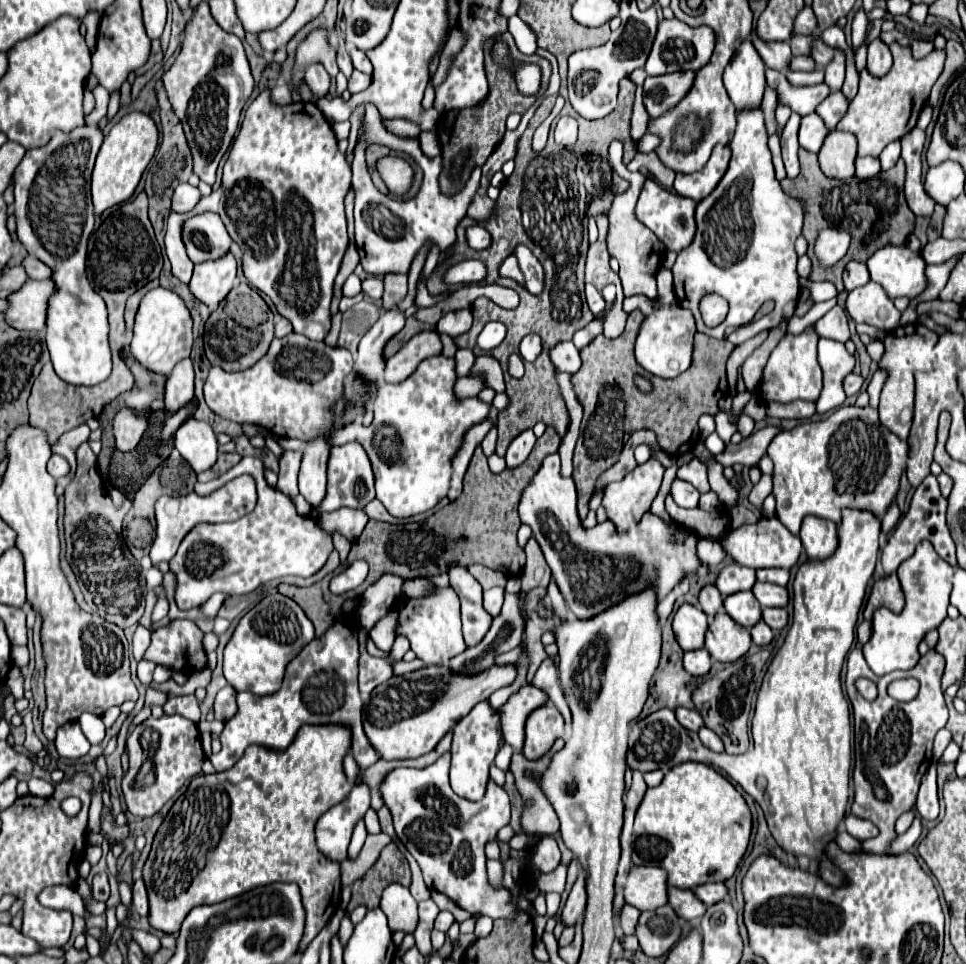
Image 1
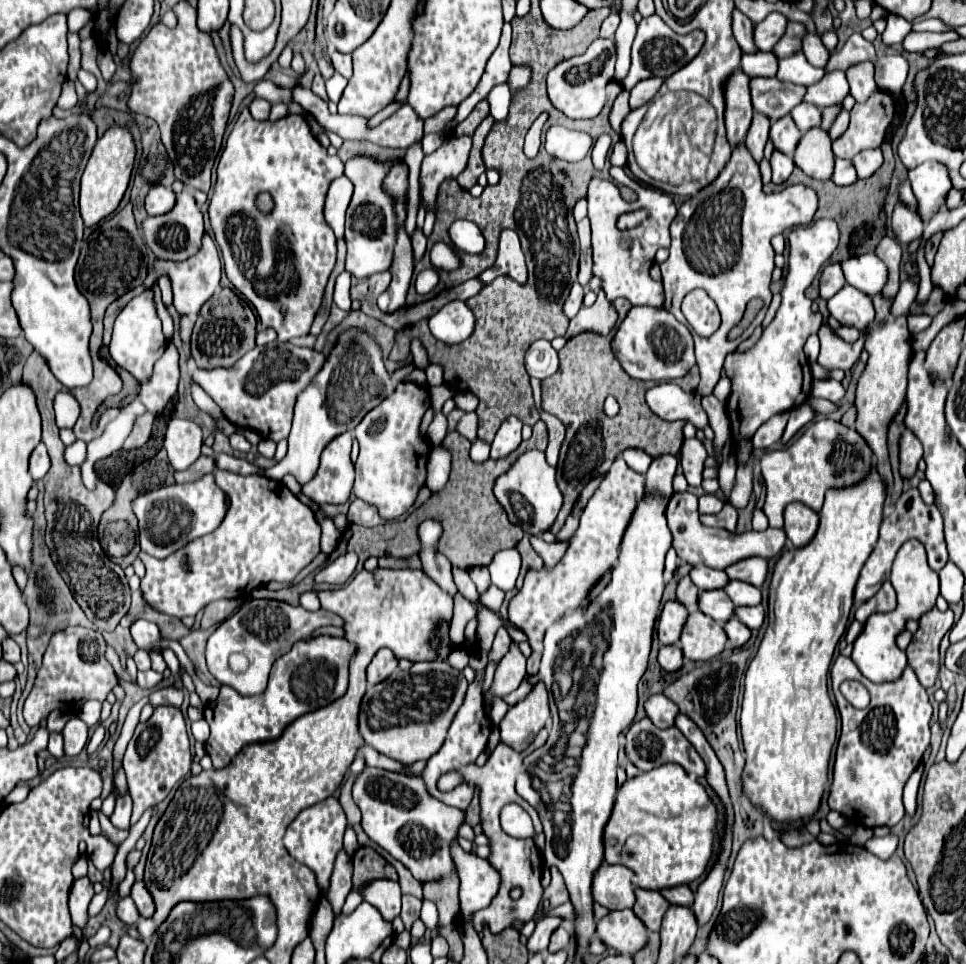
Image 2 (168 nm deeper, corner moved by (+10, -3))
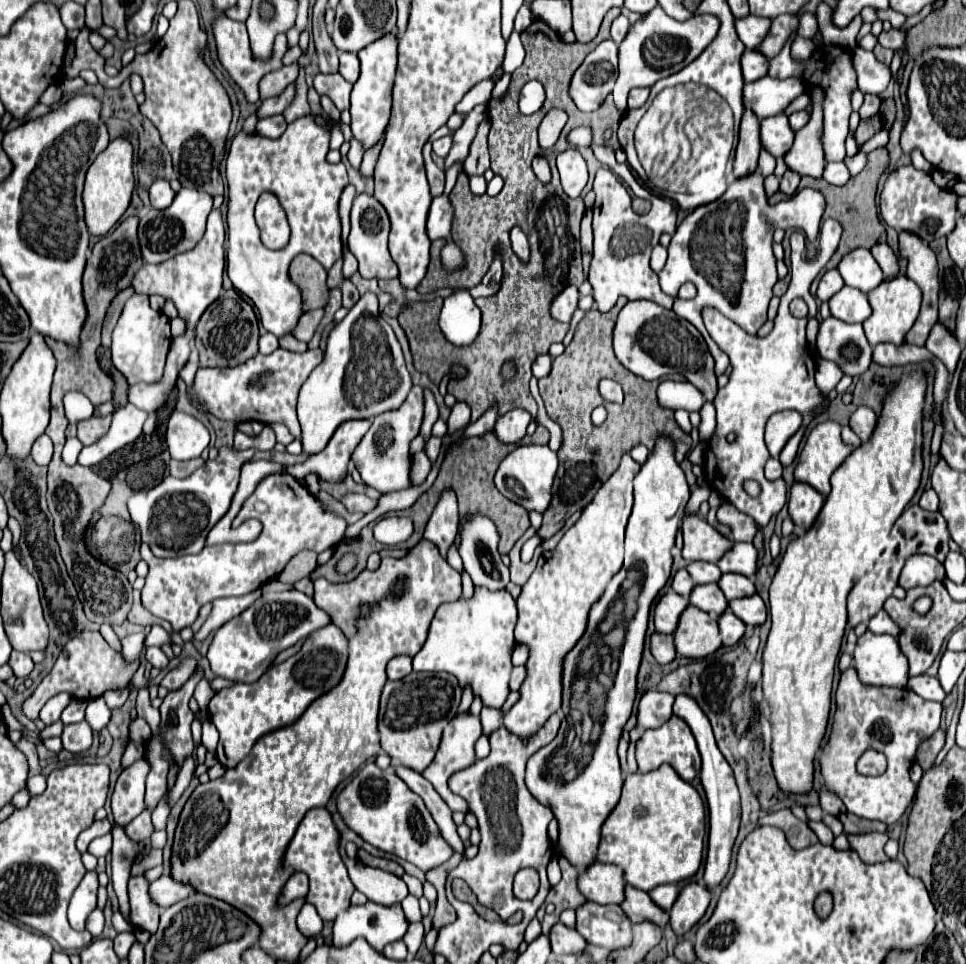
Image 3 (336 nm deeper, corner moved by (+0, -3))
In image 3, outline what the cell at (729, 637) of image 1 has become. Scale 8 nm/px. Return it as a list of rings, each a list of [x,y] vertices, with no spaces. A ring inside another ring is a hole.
[[[688,606],[680,614],[680,624],[672,636],[676,654],[684,658],[704,658],[722,646],[716,616],[696,606]]]

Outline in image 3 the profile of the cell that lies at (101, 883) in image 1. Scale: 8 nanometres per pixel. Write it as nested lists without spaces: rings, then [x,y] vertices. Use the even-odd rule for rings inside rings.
[[[86,872],[78,888],[74,890],[68,906],[68,922],[74,930],[84,930],[88,914],[96,908],[96,892],[98,892],[98,874]]]

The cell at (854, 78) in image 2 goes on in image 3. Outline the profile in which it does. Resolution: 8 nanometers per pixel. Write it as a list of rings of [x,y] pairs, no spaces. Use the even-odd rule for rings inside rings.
[[[866,94],[866,100],[862,104],[862,108],[858,110],[860,114],[860,120],[872,120],[872,116],[878,114],[878,108],[880,108],[880,98],[878,96],[872,96],[872,94]]]

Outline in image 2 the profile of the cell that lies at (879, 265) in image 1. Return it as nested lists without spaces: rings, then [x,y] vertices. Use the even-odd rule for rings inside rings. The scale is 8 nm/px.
[[[862,254],[842,262],[846,282],[868,296],[876,296],[888,282],[888,266],[876,254]]]

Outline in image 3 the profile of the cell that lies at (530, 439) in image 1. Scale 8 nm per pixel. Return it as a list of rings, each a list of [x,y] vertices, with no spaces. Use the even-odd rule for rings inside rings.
[[[514,408],[496,420],[496,434],[500,442],[518,442],[526,434],[526,426],[532,422],[532,416],[520,408]]]

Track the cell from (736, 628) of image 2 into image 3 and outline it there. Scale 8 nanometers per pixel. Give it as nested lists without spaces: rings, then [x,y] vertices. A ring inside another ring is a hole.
[[[730,610],[718,616],[718,628],[722,636],[722,646],[734,646],[746,632],[746,624],[740,618],[736,618]]]

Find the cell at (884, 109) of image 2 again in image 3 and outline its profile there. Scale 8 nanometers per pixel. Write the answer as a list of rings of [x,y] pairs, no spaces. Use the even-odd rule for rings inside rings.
[[[876,116],[872,122],[860,122],[860,126],[858,126],[858,130],[856,130],[856,140],[858,140],[858,144],[866,142],[868,138],[872,138],[880,128],[882,128],[882,118],[880,118],[880,116]]]

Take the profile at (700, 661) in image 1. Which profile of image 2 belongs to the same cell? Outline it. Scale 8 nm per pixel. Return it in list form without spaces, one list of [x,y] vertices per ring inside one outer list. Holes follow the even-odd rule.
[[[672,644],[672,646],[660,646],[660,654],[658,654],[658,662],[664,670],[668,672],[676,672],[684,666],[684,656],[682,656],[682,648],[680,644]]]

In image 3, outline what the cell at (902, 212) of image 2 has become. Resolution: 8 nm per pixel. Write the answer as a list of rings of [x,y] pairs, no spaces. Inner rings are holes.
[[[902,232],[900,234],[900,248],[898,248],[898,254],[902,260],[906,260],[906,276],[910,280],[914,280],[920,290],[922,290],[922,308],[920,308],[920,314],[914,322],[914,326],[908,330],[908,334],[904,336],[904,340],[908,344],[916,344],[916,346],[924,346],[926,344],[926,338],[932,330],[932,326],[936,324],[938,320],[938,290],[940,290],[940,278],[938,278],[938,266],[936,266],[936,254],[916,236],[916,234],[910,234],[910,232]]]

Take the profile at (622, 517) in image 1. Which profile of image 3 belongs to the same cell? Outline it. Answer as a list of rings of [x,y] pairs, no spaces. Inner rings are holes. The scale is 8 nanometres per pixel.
[[[624,454],[620,460],[620,466],[614,470],[614,474],[602,484],[602,488],[596,492],[594,500],[582,510],[582,516],[578,522],[566,530],[562,540],[552,552],[546,552],[530,576],[530,580],[522,586],[522,592],[518,596],[518,624],[516,624],[516,642],[526,644],[530,654],[526,662],[526,678],[520,686],[520,698],[518,702],[504,714],[504,726],[518,734],[520,738],[528,740],[532,734],[540,730],[540,726],[560,708],[562,704],[562,664],[564,656],[576,646],[576,640],[584,634],[584,628],[588,624],[588,608],[600,596],[604,594],[604,588],[612,580],[612,576],[622,568],[624,558],[624,528],[628,522],[628,516],[632,512],[632,480],[638,474],[640,464],[632,460],[630,454]]]

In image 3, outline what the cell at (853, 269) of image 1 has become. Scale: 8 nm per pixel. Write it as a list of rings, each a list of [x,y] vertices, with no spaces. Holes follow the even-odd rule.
[[[828,270],[828,272],[822,276],[820,284],[818,284],[816,296],[818,296],[818,300],[826,302],[826,300],[828,300],[832,294],[836,294],[842,286],[844,286],[844,280],[842,280],[842,276],[838,274],[838,270]]]

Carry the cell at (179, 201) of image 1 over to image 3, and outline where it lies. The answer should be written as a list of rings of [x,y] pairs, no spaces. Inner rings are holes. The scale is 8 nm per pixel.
[[[156,180],[148,192],[150,192],[150,204],[158,210],[168,208],[174,200],[174,190],[170,188],[170,184],[166,180]]]

